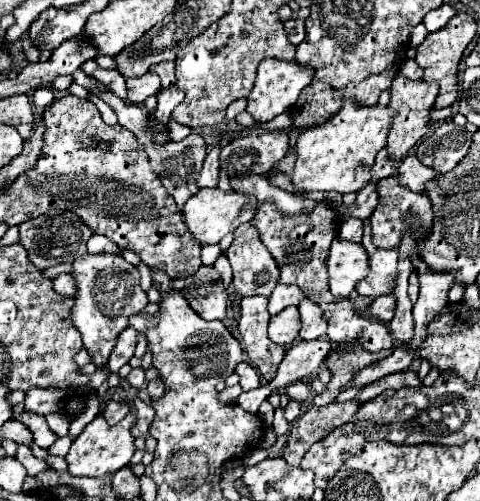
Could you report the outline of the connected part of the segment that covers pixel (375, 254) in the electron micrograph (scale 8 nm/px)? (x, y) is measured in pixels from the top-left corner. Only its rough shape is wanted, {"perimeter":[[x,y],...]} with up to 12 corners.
{"perimeter":[[364,220],[362,248],[370,270],[356,292],[374,300],[396,280],[398,250],[378,248]]}

